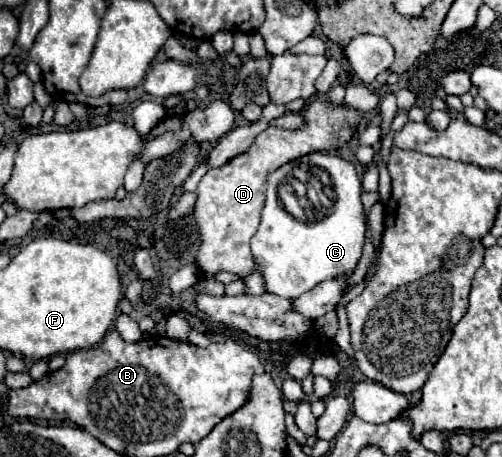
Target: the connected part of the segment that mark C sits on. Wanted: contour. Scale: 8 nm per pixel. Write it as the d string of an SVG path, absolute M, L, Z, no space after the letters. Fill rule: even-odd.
M314 152L304 156L304 160L296 160L280 166L268 176L268 190L266 190L262 220L260 220L258 232L250 240L254 264L258 266L264 278L266 292L282 298L298 298L300 294L312 290L320 282L326 282L332 278L344 278L354 272L366 242L366 212L364 212L360 194L362 194L362 182L358 178L356 166L350 160L344 160L334 154ZM298 162L308 164L312 172L324 170L330 176L330 192L324 194L326 198L324 198L322 220L300 222L284 210L278 198L278 192L276 192L278 186L298 166Z

